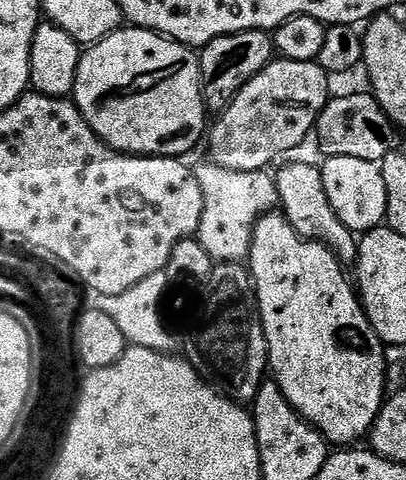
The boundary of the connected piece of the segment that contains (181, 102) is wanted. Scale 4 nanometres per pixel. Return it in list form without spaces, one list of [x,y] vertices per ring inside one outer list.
[[[124,26],[113,34],[106,35],[101,42],[90,44],[80,54],[73,102],[79,108],[79,112],[85,117],[87,124],[93,129],[93,133],[97,133],[97,137],[115,151],[122,151],[128,155],[149,155],[152,157],[186,156],[186,151],[191,151],[198,145],[199,138],[202,135],[204,138],[205,132],[209,127],[209,119],[207,123],[209,110],[203,100],[202,81],[199,74],[199,58],[200,56],[192,48],[186,47],[183,43],[176,43],[174,39],[169,39],[166,35],[159,35],[155,31],[146,31],[144,27]]]

